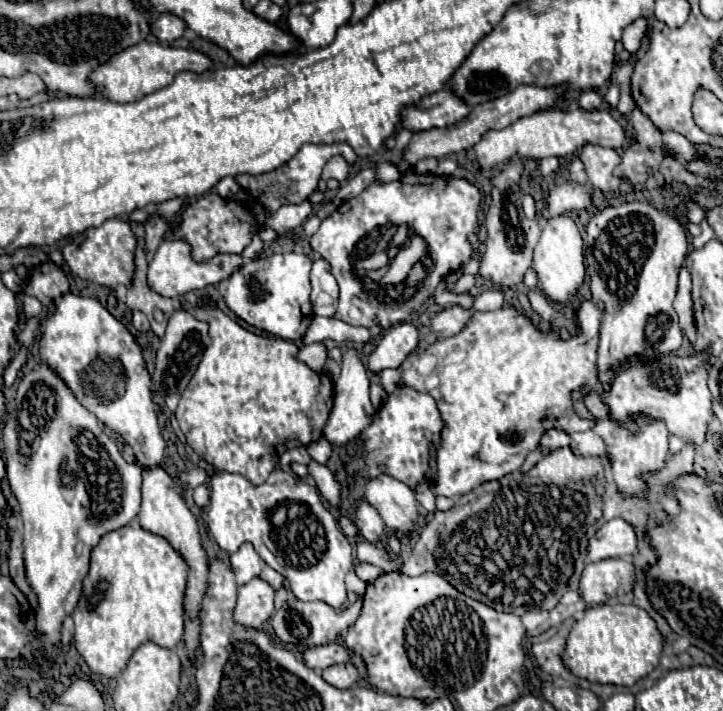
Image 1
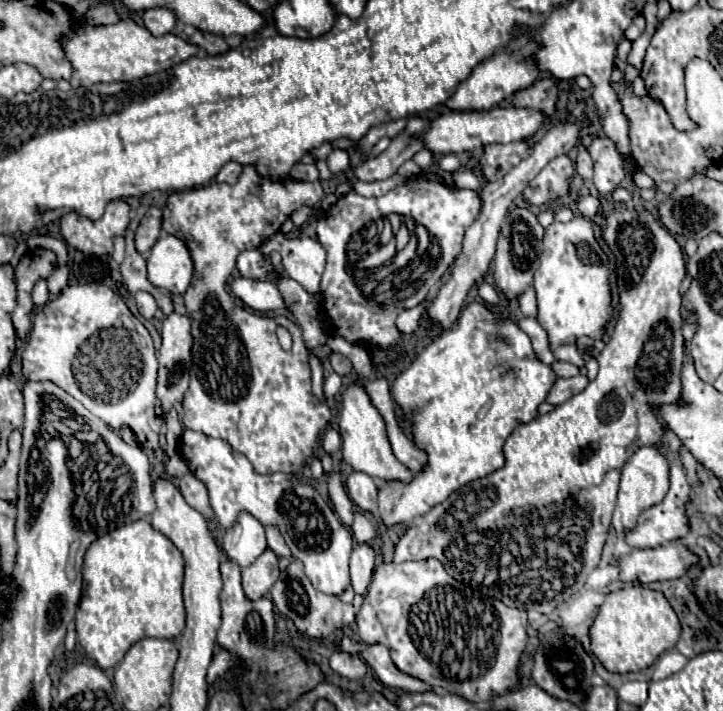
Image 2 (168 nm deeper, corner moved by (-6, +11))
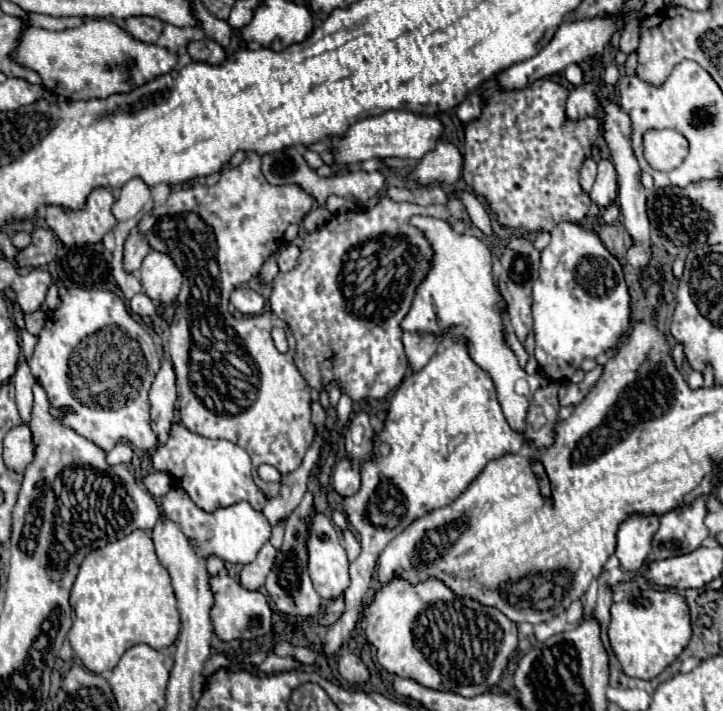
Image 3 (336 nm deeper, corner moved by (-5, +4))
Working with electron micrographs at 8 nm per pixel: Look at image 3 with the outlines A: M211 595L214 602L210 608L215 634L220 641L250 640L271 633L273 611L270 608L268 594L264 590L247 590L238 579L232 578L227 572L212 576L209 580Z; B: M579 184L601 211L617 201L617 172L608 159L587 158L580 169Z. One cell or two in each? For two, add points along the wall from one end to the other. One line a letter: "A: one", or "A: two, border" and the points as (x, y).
A: one
B: two, border (597, 160), (596, 174), (589, 192)

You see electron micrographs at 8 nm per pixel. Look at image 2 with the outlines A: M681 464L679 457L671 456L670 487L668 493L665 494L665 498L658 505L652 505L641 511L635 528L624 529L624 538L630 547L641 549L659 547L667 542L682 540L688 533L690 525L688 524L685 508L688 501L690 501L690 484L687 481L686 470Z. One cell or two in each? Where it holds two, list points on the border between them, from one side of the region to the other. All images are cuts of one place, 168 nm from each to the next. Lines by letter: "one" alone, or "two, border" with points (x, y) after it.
A: one

